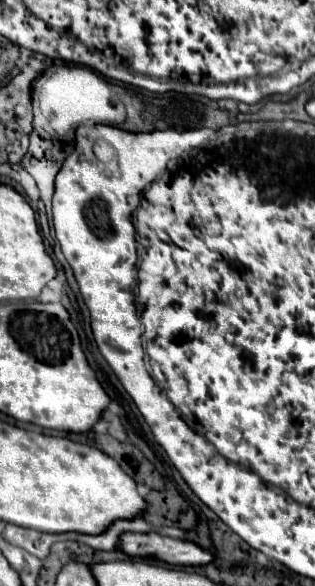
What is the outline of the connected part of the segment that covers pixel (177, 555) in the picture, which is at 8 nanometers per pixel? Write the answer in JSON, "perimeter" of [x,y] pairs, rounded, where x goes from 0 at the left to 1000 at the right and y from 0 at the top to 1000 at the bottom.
{"perimeter":[[[397,908],[378,915],[378,939],[410,949],[486,949],[562,966],[644,966],[676,956],[676,949],[613,925],[524,918],[492,908],[429,911]]]}

